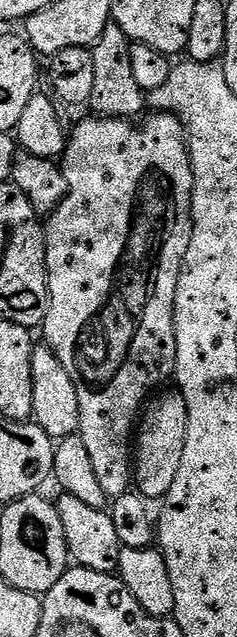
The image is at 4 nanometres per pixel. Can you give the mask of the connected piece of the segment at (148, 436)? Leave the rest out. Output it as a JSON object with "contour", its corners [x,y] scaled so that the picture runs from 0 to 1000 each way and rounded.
{"contour":[[[747,612],[700,615],[671,619],[692,622],[658,620],[616,636],[578,666],[578,689],[561,697],[561,760],[637,788],[684,786],[747,752],[747,738],[764,738],[764,713],[781,713],[781,681],[797,675],[781,625]]]}

